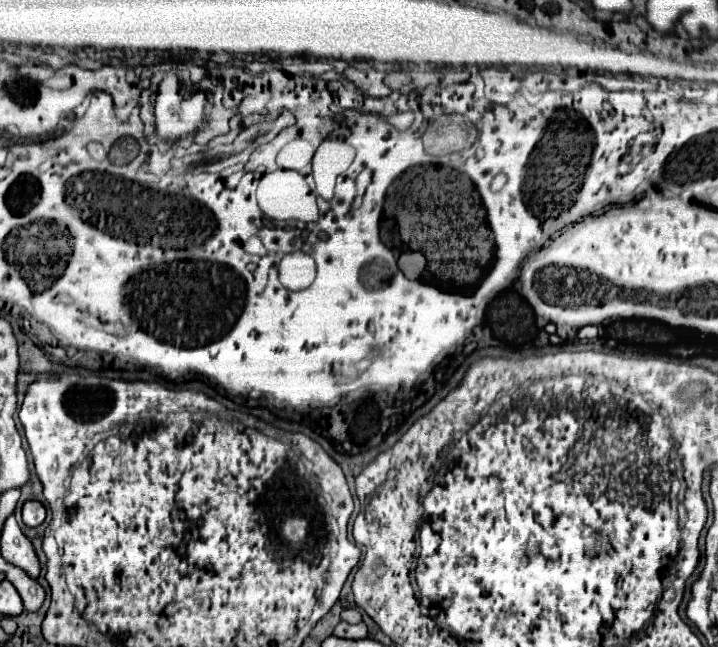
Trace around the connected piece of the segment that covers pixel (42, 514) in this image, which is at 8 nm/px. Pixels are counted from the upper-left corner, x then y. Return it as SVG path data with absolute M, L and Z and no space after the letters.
M28 500L24 502L24 508L22 508L22 520L26 526L40 526L46 518L46 508L38 502L38 500Z

